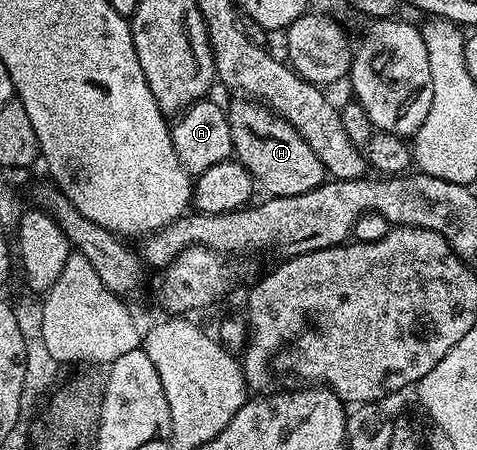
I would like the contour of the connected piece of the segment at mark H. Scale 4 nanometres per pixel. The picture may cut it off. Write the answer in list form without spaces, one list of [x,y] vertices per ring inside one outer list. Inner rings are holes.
[[[235,98],[227,108],[229,130],[235,147],[233,156],[251,175],[254,183],[267,191],[268,197],[296,196],[324,183],[321,158],[309,150],[309,142],[265,104],[250,98]]]

